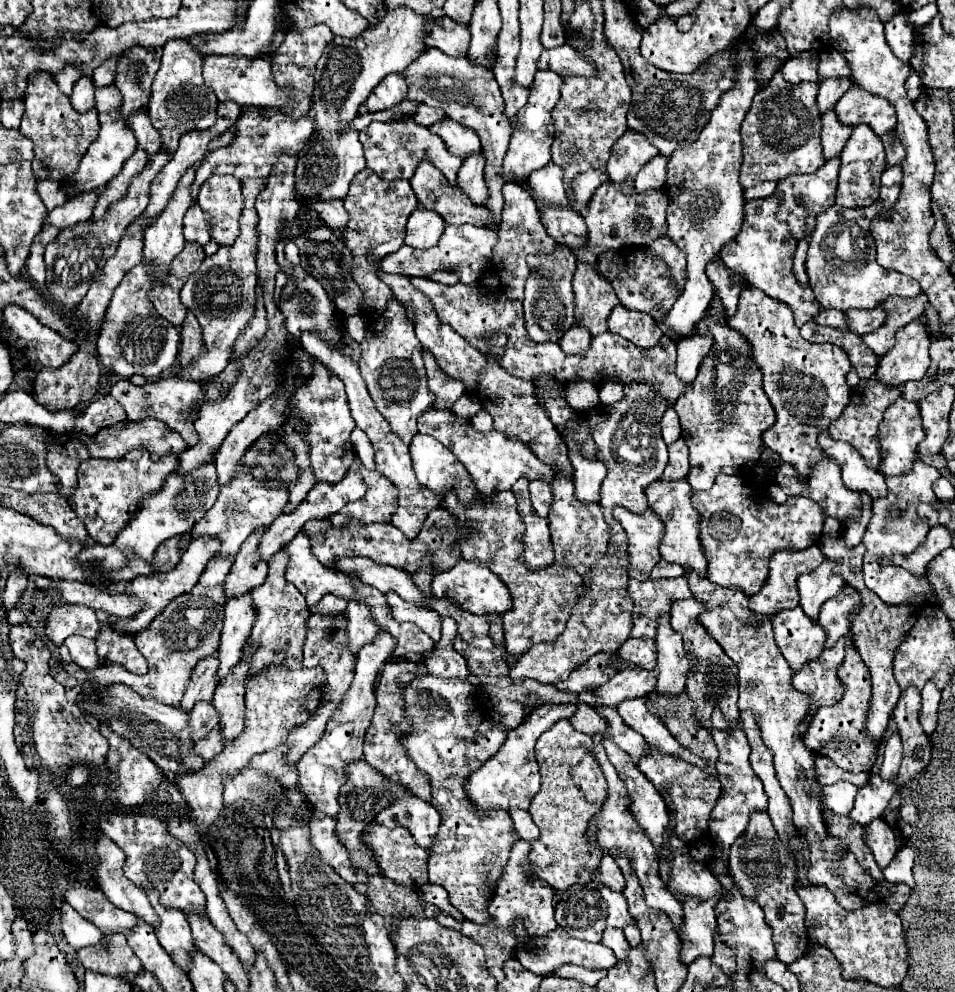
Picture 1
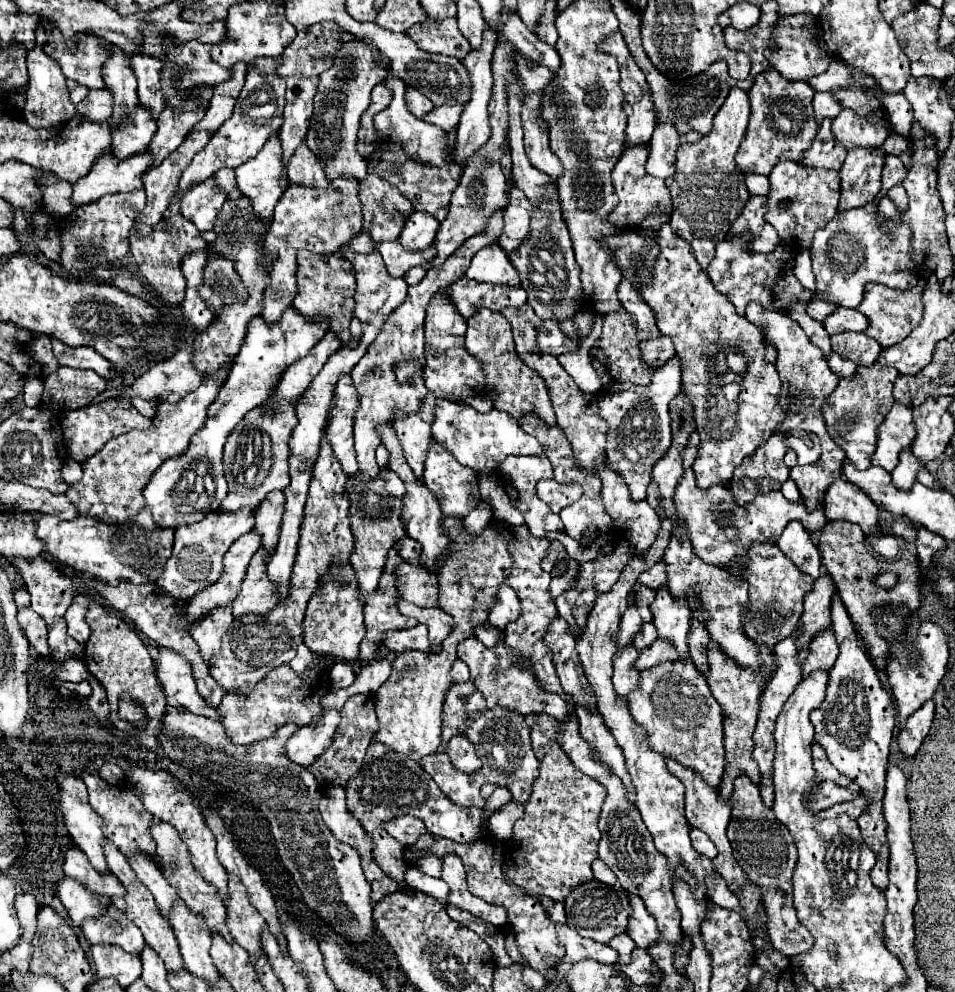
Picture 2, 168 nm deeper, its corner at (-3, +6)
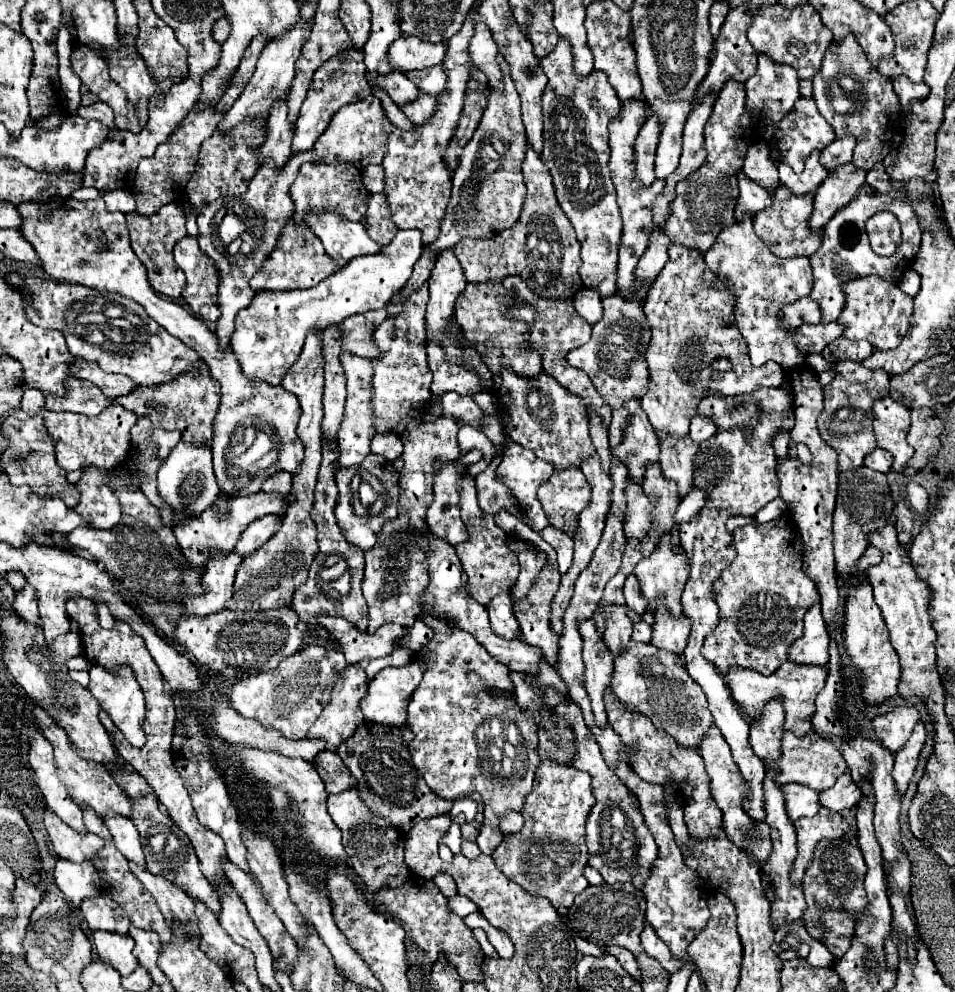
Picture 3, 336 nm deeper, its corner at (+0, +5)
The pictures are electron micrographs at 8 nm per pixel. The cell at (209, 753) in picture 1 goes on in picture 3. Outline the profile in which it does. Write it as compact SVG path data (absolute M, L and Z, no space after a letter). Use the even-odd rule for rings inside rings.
M306 645L290 659L284 659L274 671L252 675L232 683L228 701L242 717L256 719L266 729L276 729L286 739L302 739L326 707L332 687L346 669L346 659L340 649L322 645Z

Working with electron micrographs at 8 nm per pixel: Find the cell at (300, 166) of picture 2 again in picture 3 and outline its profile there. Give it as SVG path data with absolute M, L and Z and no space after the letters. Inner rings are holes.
M348 49L332 59L328 59L326 63L322 63L314 75L312 87L308 91L308 97L302 105L300 111L300 119L296 121L296 131L294 131L294 141L292 141L292 155L302 153L302 151L310 151L316 143L316 139L324 133L324 129L328 127L330 119L334 117L334 113L348 105L348 103L356 103L364 97L368 97L372 93L368 79L366 79L366 67L364 67L364 55L358 49Z

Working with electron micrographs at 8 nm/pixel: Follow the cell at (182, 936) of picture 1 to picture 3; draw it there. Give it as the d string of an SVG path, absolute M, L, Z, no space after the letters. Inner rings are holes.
M108 815L108 819L104 823L110 829L118 851L128 861L144 867L144 853L142 853L142 847L140 847L140 841L138 841L138 831L136 831L134 823L130 819L120 817L120 815Z

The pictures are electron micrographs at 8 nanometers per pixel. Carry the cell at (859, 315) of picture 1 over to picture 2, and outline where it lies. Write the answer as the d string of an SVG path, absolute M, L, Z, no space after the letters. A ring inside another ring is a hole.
M837 308L835 314L831 314L831 318L823 320L823 328L827 330L827 334L839 334L839 332L863 332L867 328L867 318L851 308Z

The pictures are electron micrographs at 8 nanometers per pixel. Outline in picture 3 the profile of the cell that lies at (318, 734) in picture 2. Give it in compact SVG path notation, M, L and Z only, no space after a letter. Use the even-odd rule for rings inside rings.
M360 663L348 665L342 671L340 679L336 681L336 687L332 689L330 703L324 707L322 715L310 727L310 731L306 733L306 739L322 739L326 743L324 751L336 751L340 747L340 743L344 743L356 731L356 719L362 721L358 701L364 697L366 689L368 689L368 681L366 681L366 675L364 675L364 665L360 665Z

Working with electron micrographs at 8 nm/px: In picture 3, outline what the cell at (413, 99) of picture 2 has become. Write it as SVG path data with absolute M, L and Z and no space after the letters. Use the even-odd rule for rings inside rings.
M390 71L388 75L384 75L384 79L378 79L376 83L380 83L380 87L388 91L388 95L398 107L404 107L418 97L418 87L400 71Z

